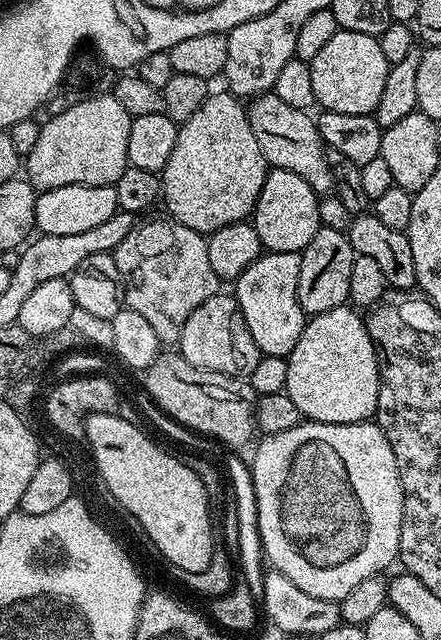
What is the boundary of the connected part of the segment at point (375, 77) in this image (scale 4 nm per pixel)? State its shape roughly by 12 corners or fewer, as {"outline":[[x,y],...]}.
{"outline":[[338,31],[309,61],[317,107],[373,114],[379,37]]}

